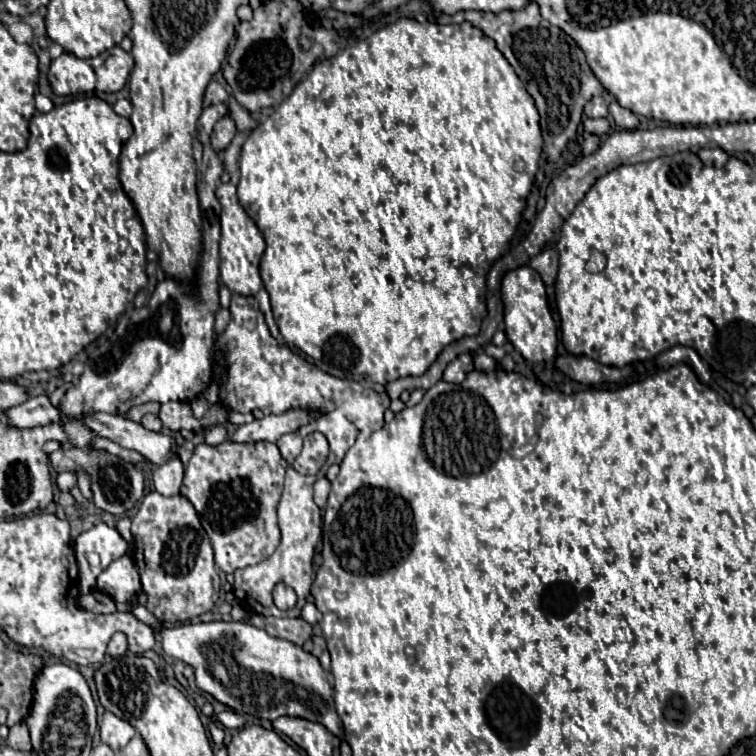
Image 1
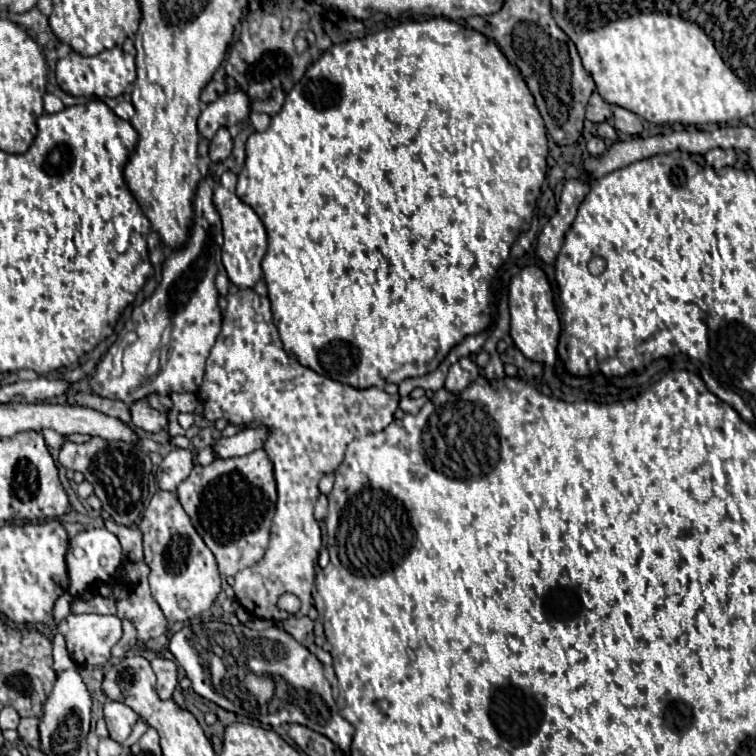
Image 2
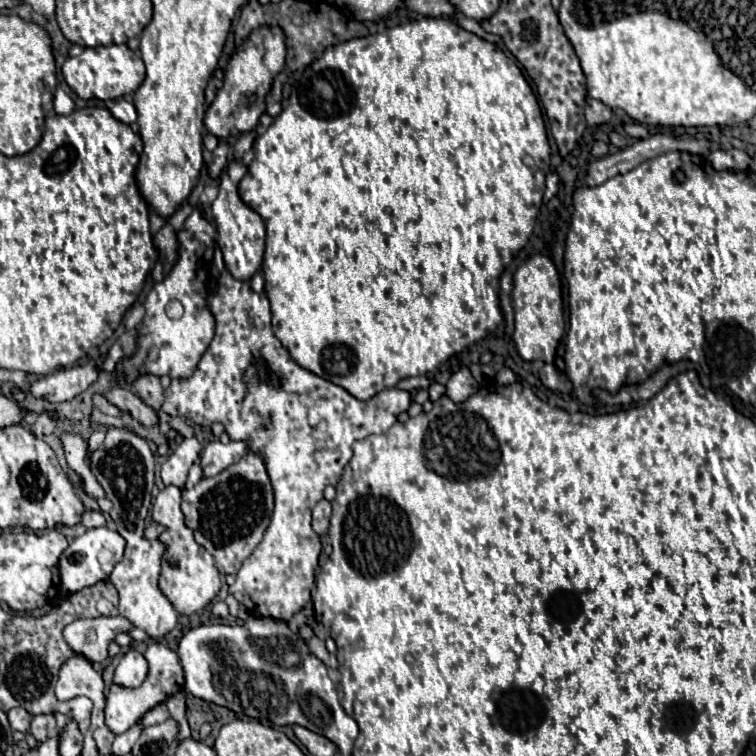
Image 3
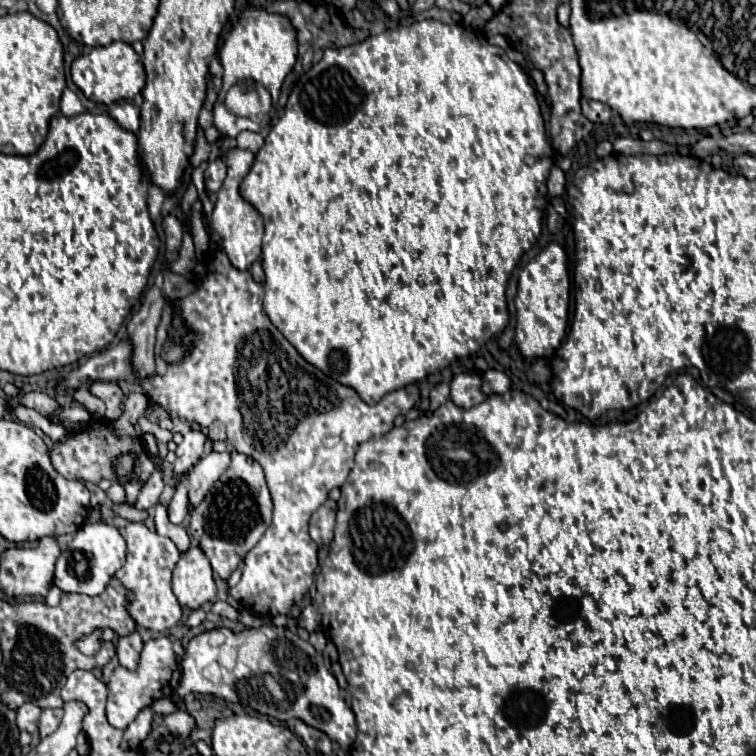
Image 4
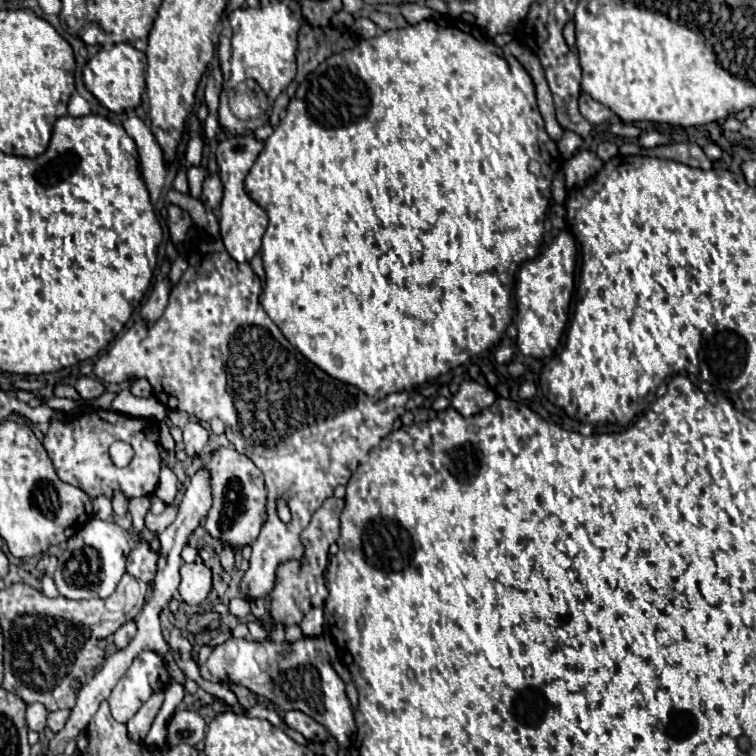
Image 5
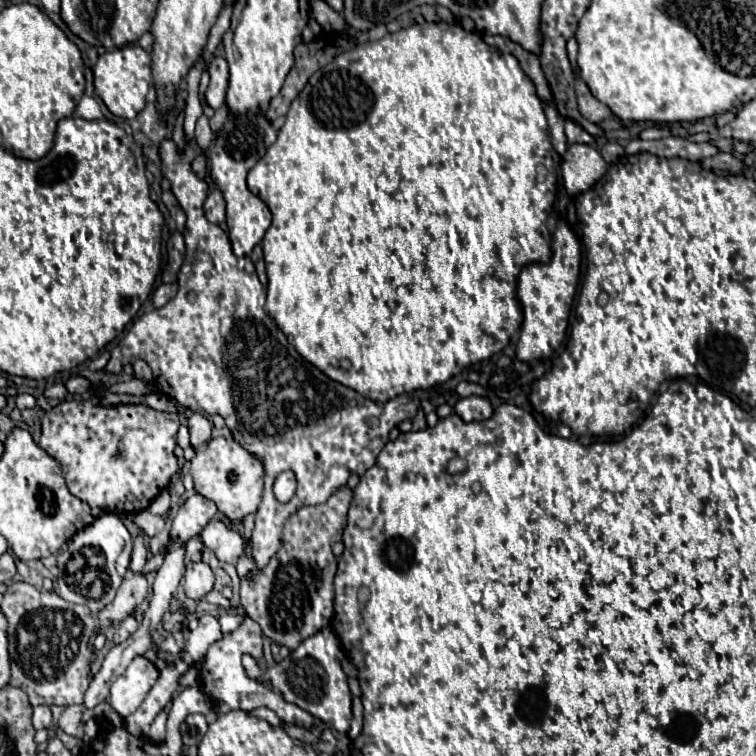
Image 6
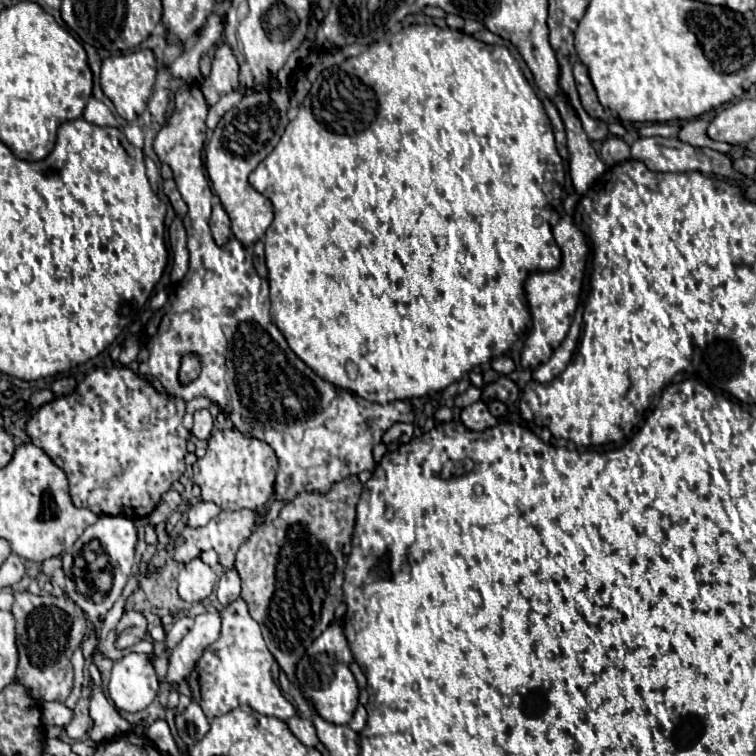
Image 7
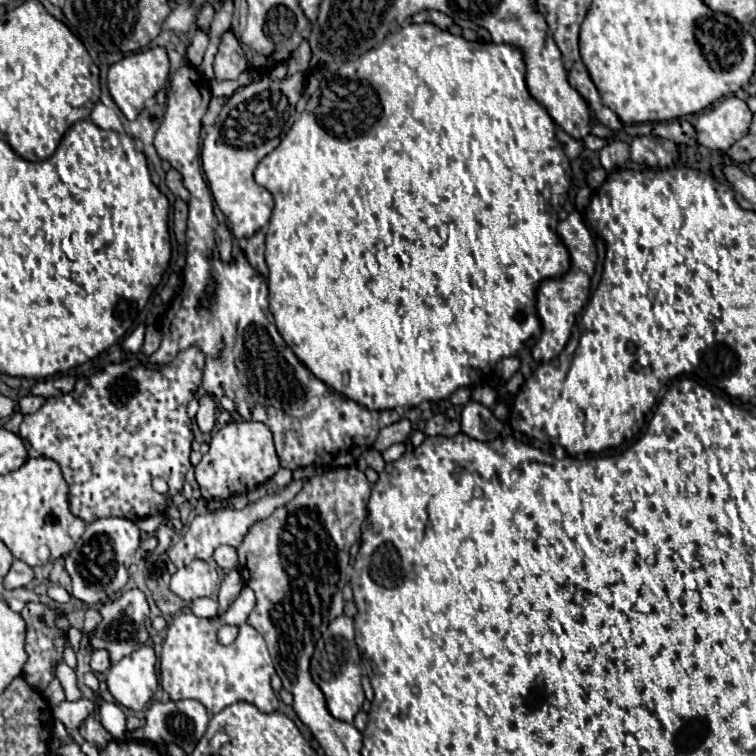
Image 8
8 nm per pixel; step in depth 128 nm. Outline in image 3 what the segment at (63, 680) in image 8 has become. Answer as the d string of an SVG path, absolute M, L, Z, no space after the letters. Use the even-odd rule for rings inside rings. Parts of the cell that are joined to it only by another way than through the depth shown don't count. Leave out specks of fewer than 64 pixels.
M40 714L40 716L34 716L32 722L30 722L30 734L38 740L38 742L44 742L48 740L54 732L56 732L56 718L52 714Z

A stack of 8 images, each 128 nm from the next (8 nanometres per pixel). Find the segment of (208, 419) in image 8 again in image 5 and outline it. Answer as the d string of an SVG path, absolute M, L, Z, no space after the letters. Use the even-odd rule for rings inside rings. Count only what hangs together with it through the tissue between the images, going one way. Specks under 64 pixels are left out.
M190 420L188 426L184 428L184 450L188 456L198 456L208 444L208 430L202 428L198 420Z

